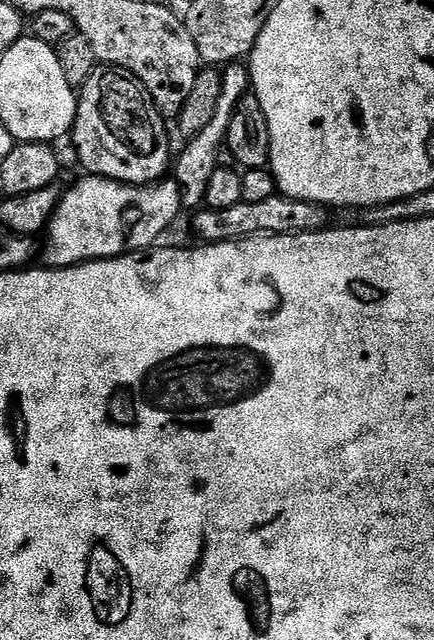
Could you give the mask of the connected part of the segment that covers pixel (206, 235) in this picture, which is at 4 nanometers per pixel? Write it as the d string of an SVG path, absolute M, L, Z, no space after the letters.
M276 195L272 199L264 199L264 203L245 203L236 207L228 207L224 211L203 208L195 212L194 233L199 242L213 243L216 241L241 241L259 235L285 235L288 233L318 233L327 228L327 210L320 205L309 205L306 201L288 199Z

